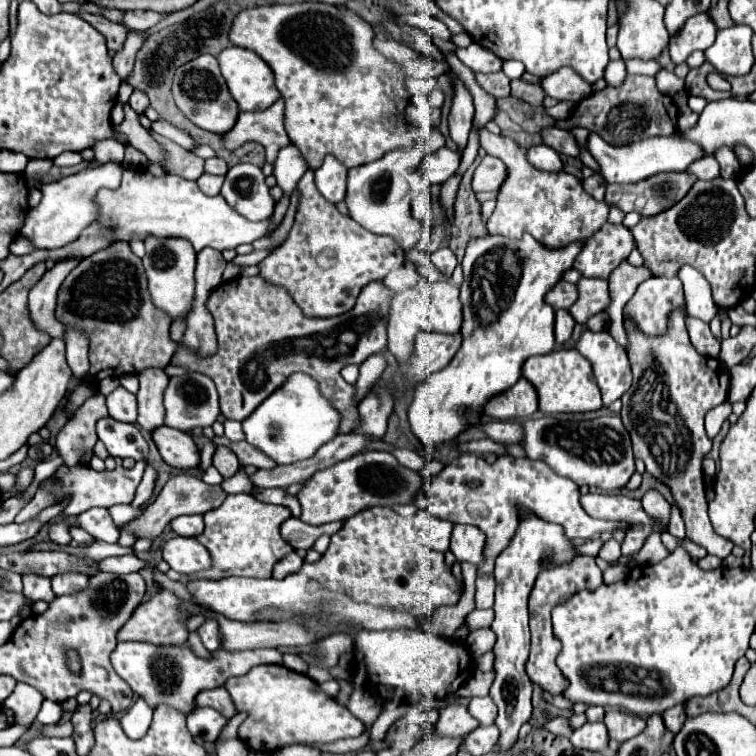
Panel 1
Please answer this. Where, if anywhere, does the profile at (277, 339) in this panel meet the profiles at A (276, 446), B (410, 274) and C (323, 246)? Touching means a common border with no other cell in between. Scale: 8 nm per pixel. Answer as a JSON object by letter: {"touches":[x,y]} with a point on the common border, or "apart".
{"A":{"touches":[321,391]},"B":{"touches":[388,286]},"C":{"touches":[300,307]}}

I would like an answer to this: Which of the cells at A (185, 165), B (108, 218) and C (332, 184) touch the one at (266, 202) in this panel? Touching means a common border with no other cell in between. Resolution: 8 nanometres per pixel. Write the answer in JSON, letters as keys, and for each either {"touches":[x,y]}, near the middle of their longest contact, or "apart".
{"A":"apart","B":{"touches":[240,211]},"C":"apart"}

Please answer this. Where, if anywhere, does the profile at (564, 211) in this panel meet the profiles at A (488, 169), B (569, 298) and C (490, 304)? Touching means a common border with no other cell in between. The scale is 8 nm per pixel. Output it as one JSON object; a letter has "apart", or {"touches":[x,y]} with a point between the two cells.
{"A":{"touches":[504,164]},"B":"apart","C":{"touches":[536,239]}}

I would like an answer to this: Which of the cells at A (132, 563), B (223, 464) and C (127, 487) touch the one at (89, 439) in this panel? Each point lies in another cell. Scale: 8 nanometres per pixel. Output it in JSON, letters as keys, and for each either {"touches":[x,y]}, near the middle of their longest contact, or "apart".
{"A":"apart","B":"apart","C":{"touches":[71,466]}}

